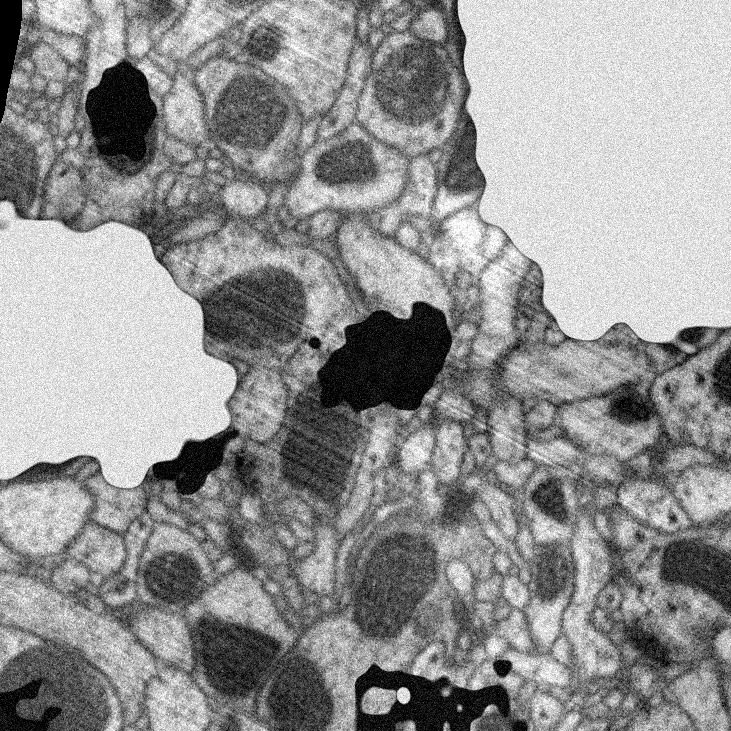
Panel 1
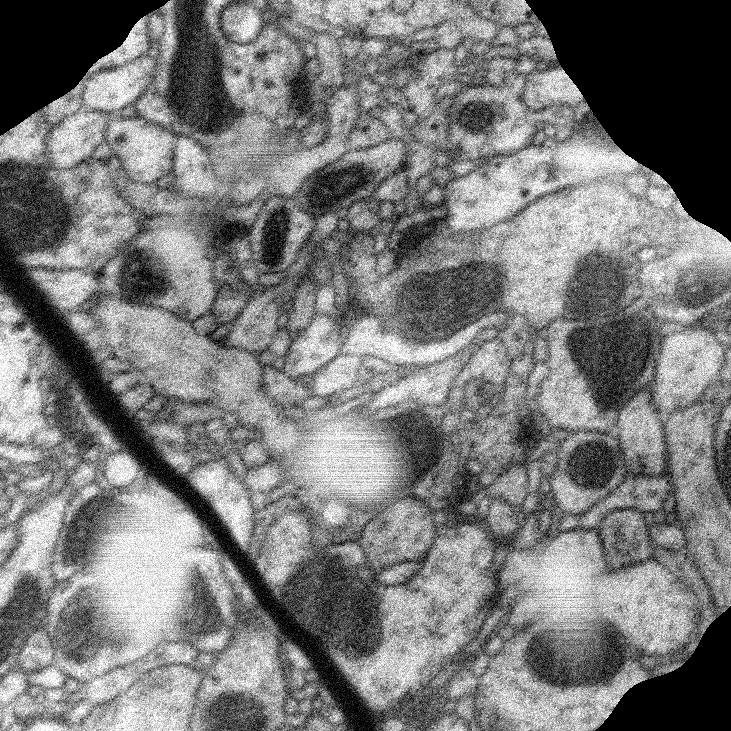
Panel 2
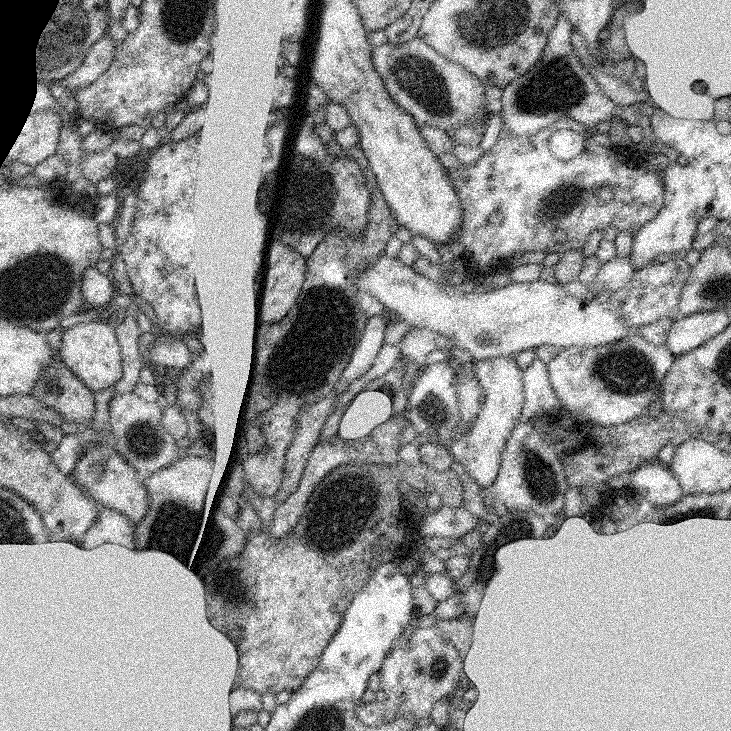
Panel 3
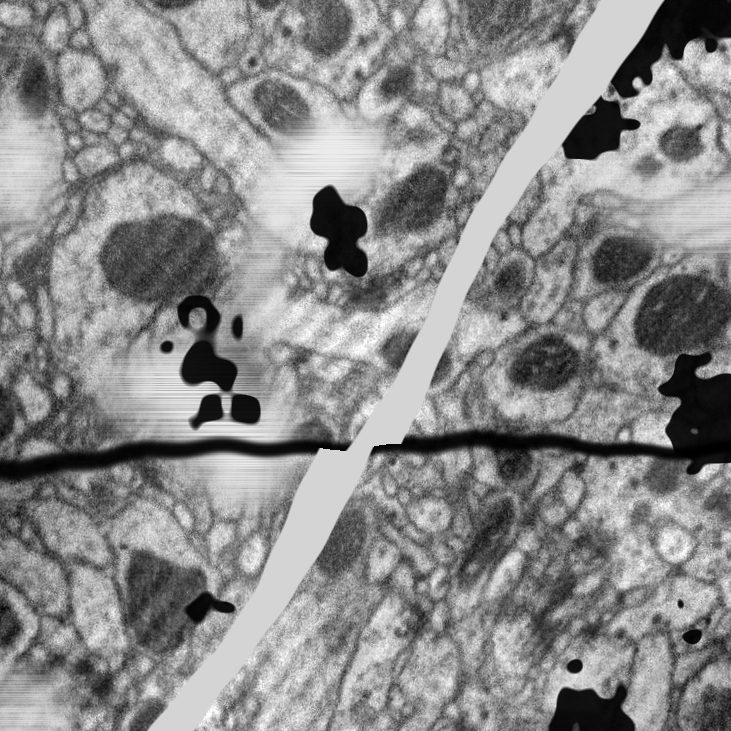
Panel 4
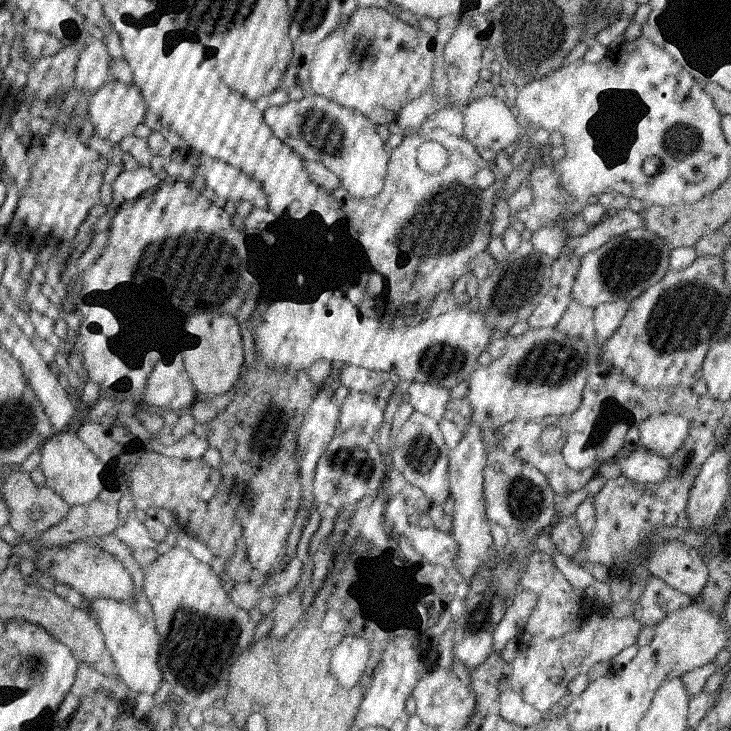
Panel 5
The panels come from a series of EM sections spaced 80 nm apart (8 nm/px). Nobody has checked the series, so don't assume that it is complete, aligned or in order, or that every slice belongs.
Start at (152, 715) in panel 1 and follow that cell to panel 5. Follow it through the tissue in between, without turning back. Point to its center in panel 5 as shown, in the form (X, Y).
(134, 645)

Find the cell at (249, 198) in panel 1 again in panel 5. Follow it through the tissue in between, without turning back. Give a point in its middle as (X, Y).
(230, 184)

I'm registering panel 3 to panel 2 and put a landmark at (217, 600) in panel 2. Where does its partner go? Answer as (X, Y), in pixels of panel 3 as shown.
(396, 92)

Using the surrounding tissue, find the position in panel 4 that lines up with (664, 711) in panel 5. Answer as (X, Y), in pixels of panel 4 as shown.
(641, 676)

